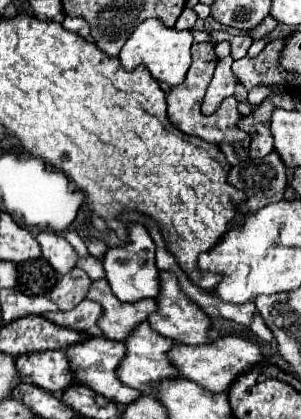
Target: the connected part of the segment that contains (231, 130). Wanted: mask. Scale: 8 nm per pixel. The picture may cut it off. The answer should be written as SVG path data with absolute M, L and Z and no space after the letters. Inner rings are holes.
M194 43L192 45L192 65L186 73L186 79L182 81L182 85L174 85L166 91L166 101L168 101L168 119L174 127L178 127L180 131L184 131L186 135L196 135L208 143L214 143L214 145L222 145L222 143L228 143L228 145L240 145L244 149L250 147L250 141L252 141L252 135L242 131L238 127L238 121L240 121L240 113L236 109L236 99L234 97L226 97L222 101L222 105L218 107L218 111L214 111L212 115L204 115L200 111L200 105L202 105L202 99L204 99L204 93L212 81L212 73L214 73L214 67L216 67L216 53L214 53L214 45L212 43Z

